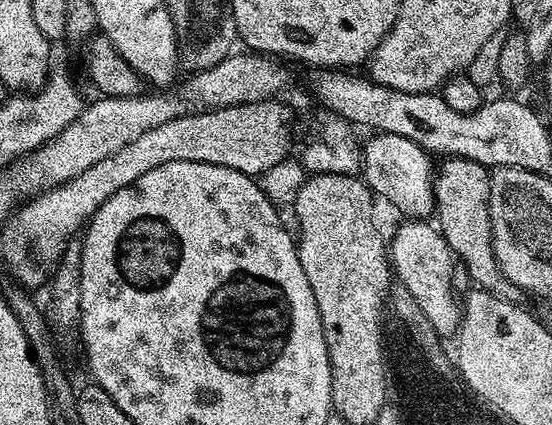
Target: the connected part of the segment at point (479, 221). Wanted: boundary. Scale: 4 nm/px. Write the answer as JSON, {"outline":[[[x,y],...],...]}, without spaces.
{"outline":[[[450,157],[440,164],[434,177],[434,215],[437,227],[454,255],[462,262],[468,271],[470,281],[481,289],[487,290],[492,297],[511,302],[512,305],[523,306],[527,294],[521,287],[515,287],[511,279],[500,270],[498,260],[495,258],[493,239],[491,238],[490,220],[490,173],[475,161],[467,158]]]}

